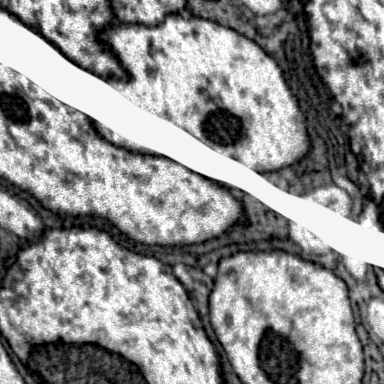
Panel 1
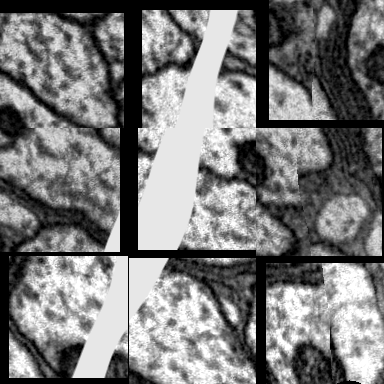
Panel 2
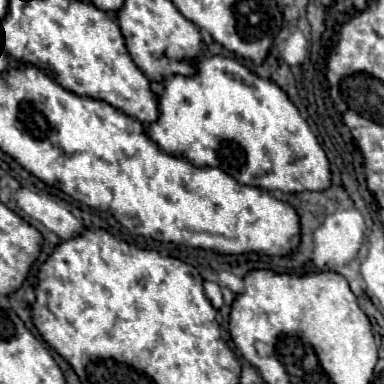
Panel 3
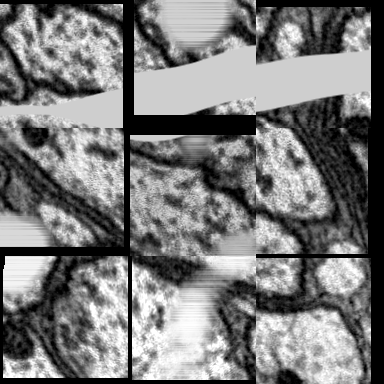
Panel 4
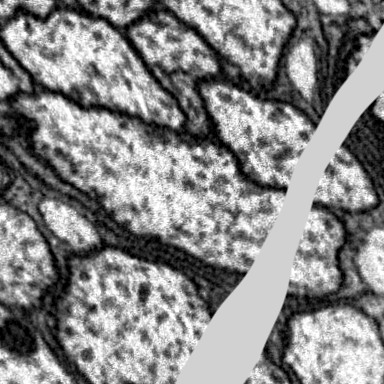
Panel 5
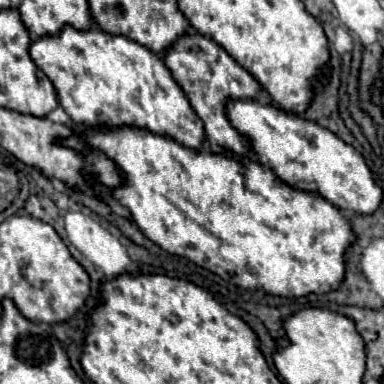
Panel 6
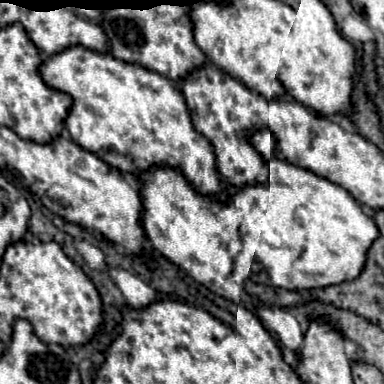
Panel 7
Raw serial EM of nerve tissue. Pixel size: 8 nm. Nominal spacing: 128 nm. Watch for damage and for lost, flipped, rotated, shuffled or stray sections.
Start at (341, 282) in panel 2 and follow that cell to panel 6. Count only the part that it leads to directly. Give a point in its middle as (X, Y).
(324, 361)

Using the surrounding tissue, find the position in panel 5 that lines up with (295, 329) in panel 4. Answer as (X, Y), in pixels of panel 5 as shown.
(323, 320)

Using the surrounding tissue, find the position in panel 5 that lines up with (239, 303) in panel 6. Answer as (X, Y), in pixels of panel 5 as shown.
(218, 291)

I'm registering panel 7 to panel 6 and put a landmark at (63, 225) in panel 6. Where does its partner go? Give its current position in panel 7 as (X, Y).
(60, 239)

